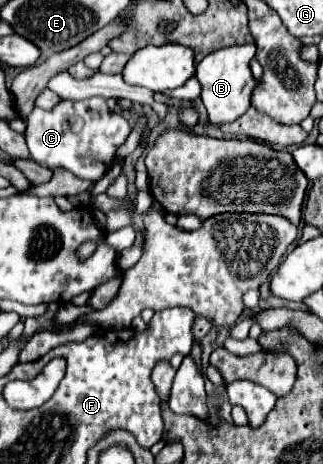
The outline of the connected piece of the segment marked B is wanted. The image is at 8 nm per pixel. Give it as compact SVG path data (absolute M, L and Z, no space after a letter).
M235 45L235 47L223 47L213 53L209 53L199 65L197 65L197 81L201 83L201 101L209 113L209 121L213 125L229 123L241 117L251 103L251 91L257 87L255 77L249 69L249 59L253 59L255 47L253 45Z

